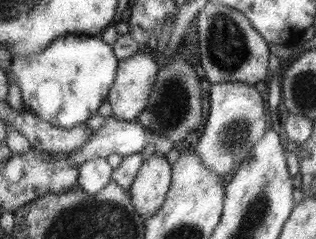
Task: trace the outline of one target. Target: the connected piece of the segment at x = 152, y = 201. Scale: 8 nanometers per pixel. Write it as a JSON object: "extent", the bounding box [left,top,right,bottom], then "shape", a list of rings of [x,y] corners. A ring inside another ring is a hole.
{"extent":[128,154,172,219],"shape":[[[159,154],[145,159],[128,190],[137,213],[148,219],[163,207],[163,200],[172,184],[171,164]]]}

